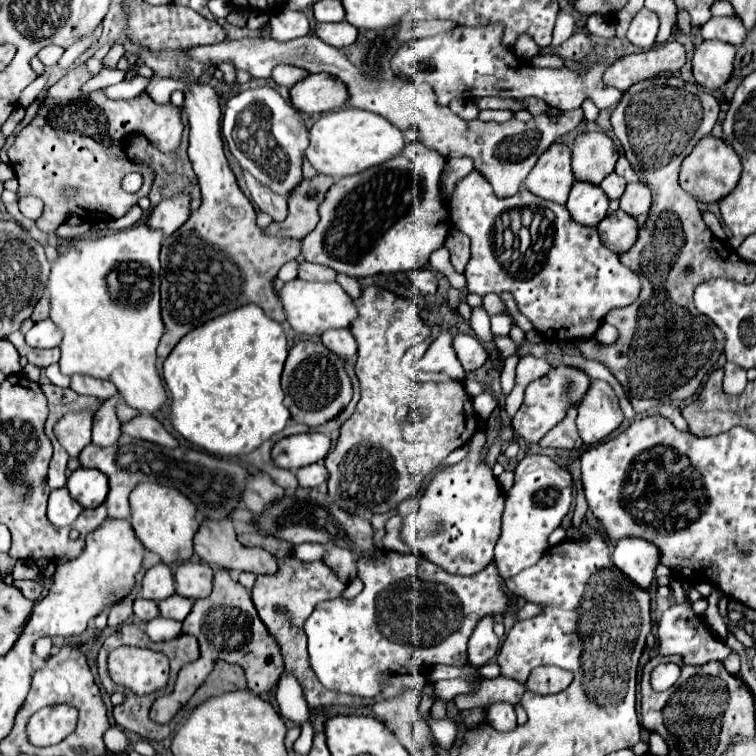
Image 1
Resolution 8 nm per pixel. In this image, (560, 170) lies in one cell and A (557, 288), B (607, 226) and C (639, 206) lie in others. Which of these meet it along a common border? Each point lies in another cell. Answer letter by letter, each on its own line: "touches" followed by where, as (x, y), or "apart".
A: touches (542, 197)
B: apart
C: apart

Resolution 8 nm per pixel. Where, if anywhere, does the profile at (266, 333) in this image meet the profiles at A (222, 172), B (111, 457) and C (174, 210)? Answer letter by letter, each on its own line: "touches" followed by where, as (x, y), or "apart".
A: touches (225, 313)
B: touches (211, 453)
C: apart

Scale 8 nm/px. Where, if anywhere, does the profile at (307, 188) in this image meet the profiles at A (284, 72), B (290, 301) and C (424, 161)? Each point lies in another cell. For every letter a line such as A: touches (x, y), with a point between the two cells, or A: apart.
A: apart
B: apart
C: touches (319, 211)

